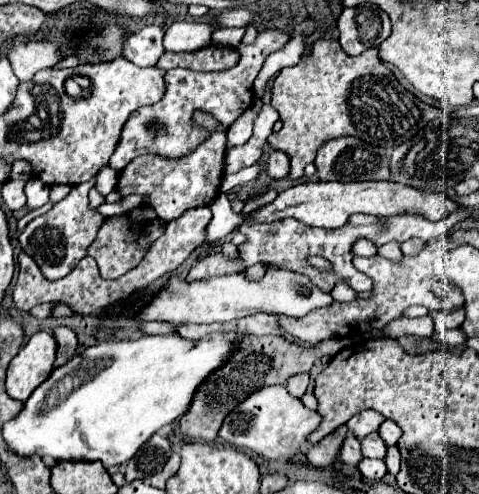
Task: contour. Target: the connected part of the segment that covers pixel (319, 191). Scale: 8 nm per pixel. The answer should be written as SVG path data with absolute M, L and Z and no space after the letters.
M351 181L351 183L299 183L291 189L285 189L283 193L277 195L277 199L259 211L255 211L249 217L255 217L255 221L279 221L283 217L295 217L301 223L307 223L311 227L343 227L347 219L353 213L367 213L375 217L389 217L391 213L405 213L405 211L415 211L423 213L431 221L443 219L449 211L455 211L457 205L447 199L441 193L427 193L423 197L421 191L399 185L395 181Z

